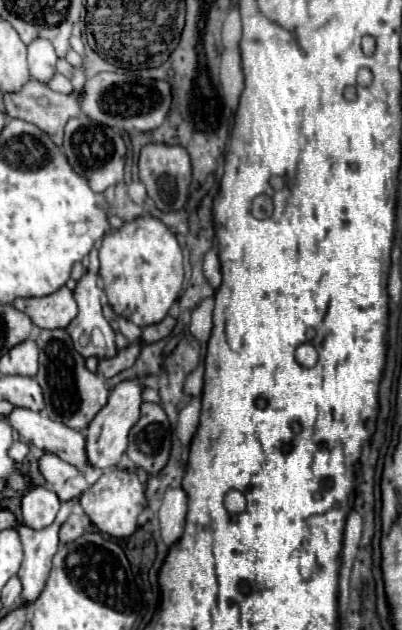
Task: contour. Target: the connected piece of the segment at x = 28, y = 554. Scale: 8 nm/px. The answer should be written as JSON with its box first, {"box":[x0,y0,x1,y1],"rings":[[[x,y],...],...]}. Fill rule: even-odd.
{"box":[16,500,74,606],"rings":[[[74,500],[64,502],[54,524],[44,530],[32,530],[24,524],[16,526],[20,542],[24,546],[24,560],[18,570],[18,576],[22,580],[22,596],[20,602],[30,606],[42,592],[46,578],[50,574],[50,560],[58,550],[58,530],[62,522],[70,516],[74,506]]]}

